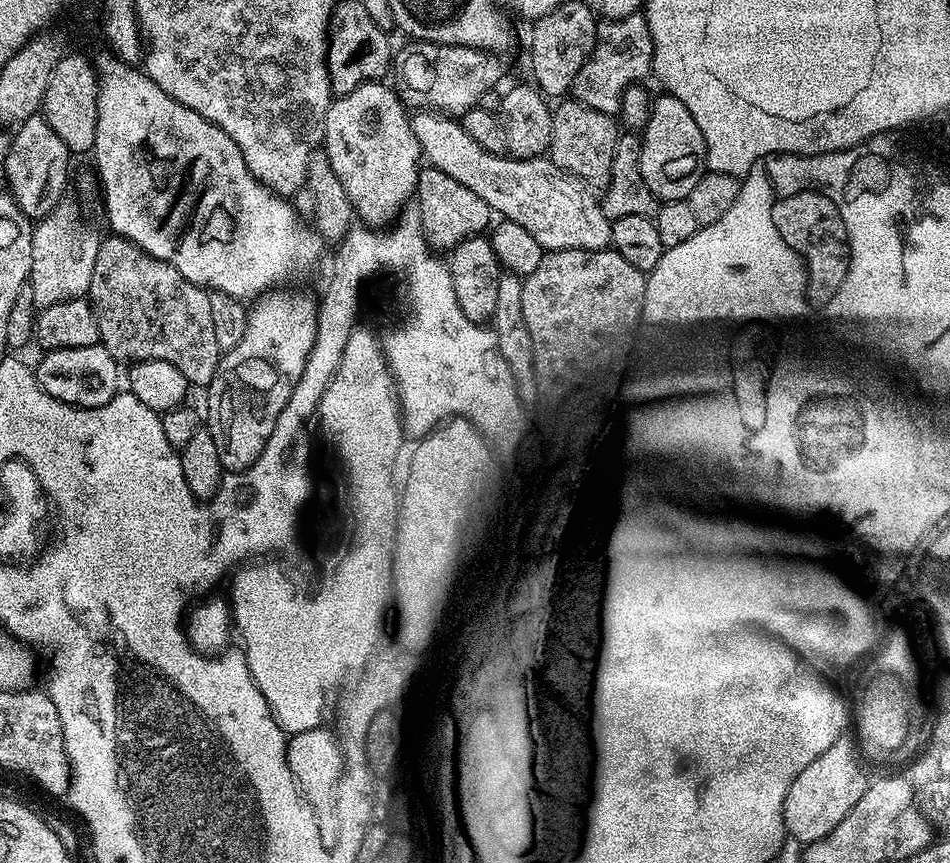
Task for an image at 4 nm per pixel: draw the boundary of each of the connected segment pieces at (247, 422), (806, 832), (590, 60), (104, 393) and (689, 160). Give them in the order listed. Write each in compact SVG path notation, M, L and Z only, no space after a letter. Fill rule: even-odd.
M269 290L251 301L242 338L221 355L212 381L206 385L206 427L218 446L221 469L232 474L251 468L267 446L278 414L300 383L316 341L317 297L280 291L284 290Z
M833 746L814 758L789 782L784 798L784 830L789 837L801 840L801 845L821 840L854 810L866 787L860 764L844 748Z
M643 14L604 18L596 25L596 44L578 70L570 92L575 99L588 103L591 108L616 114L620 111L620 98L629 81L651 72L652 35Z
M99 344L94 347L51 349L35 365L34 375L40 388L52 397L81 408L105 405L118 390L118 362Z
M663 95L651 101L648 120L640 136L642 178L654 194L670 191L672 184L682 183L687 176L695 177L696 167L706 160L708 150L702 130L698 130L698 122L694 122L694 114L690 114L677 96Z

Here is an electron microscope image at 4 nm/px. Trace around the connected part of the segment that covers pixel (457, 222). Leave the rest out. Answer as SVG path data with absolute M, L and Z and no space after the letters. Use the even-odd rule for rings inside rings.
M431 166L421 167L414 193L414 208L420 218L424 239L436 250L450 250L465 237L483 233L494 216L488 203L474 190L470 190L470 186Z

